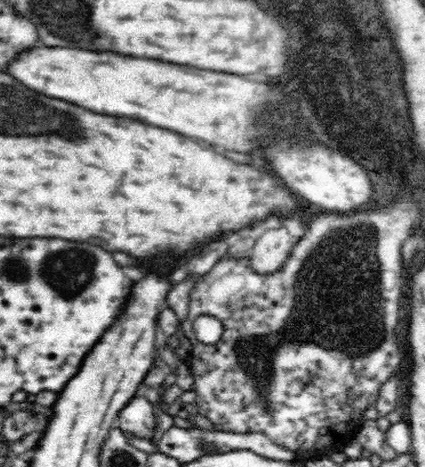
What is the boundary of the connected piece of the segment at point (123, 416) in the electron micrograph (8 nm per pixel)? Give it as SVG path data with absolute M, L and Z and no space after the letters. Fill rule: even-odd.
M133 396L119 412L117 425L123 433L131 433L135 437L150 441L157 431L154 409L155 405L145 396Z

